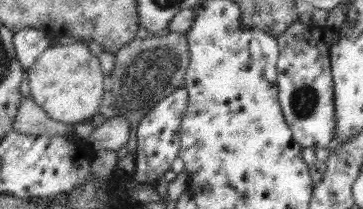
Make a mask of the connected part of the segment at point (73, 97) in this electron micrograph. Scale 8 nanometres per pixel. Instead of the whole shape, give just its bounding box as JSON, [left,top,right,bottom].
[26,42,107,125]

